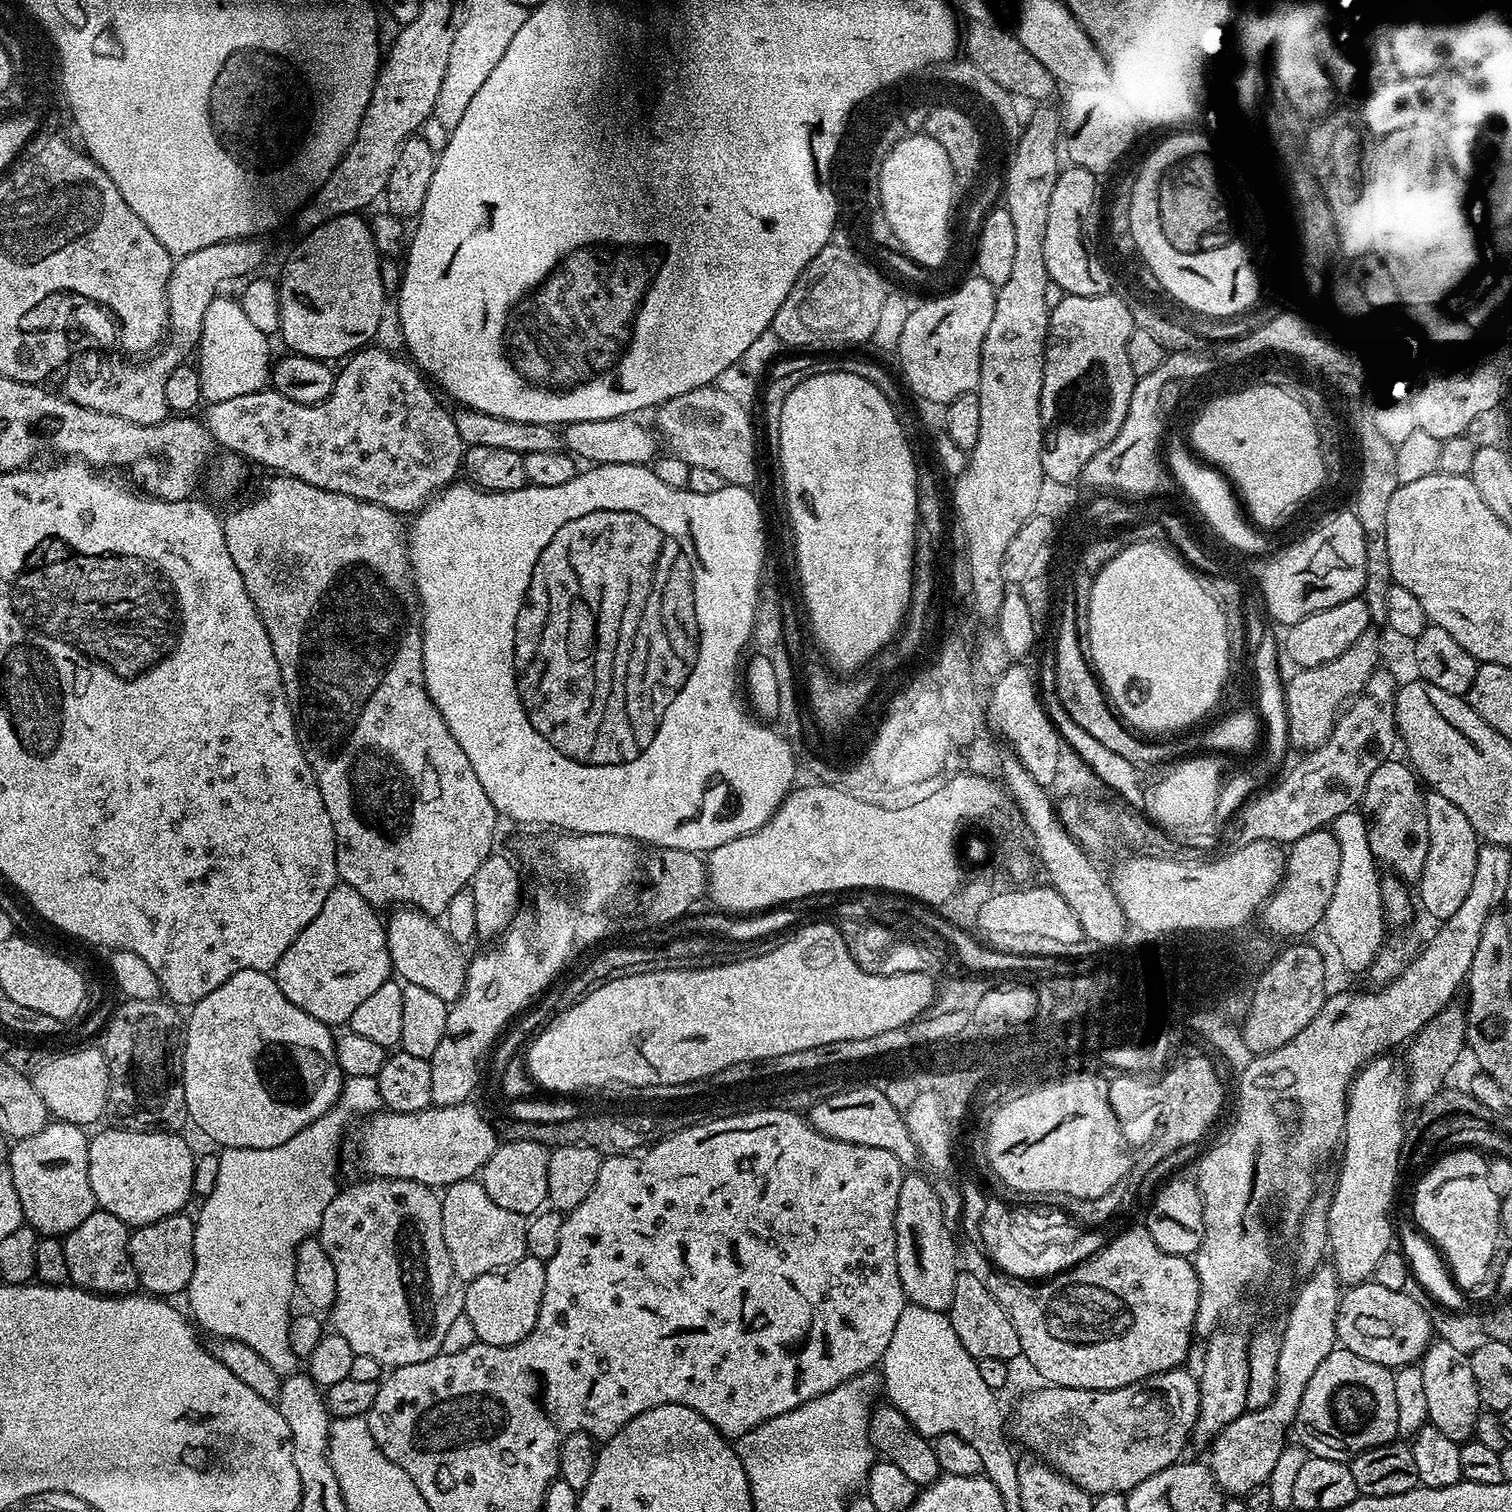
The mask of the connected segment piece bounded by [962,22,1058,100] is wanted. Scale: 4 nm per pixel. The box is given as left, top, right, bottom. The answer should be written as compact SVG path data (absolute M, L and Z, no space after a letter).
M995 22L969 23L968 37L963 37L962 48L968 51L968 60L976 64L980 70L998 82L1013 97L1025 96L1028 100L1048 100L1058 89L1058 81L1052 77L1050 70L1021 46L1019 40L1010 38Z

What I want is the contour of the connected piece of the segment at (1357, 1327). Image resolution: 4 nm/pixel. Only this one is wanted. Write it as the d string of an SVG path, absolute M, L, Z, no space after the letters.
M1375 1282L1353 1284L1340 1297L1340 1313L1336 1315L1336 1334L1339 1343L1349 1348L1354 1354L1378 1362L1384 1368L1393 1370L1417 1363L1427 1352L1434 1339L1432 1320L1428 1312L1407 1291L1386 1290L1386 1286L1378 1286Z

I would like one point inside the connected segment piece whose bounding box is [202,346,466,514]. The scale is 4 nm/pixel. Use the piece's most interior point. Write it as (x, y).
(380, 436)

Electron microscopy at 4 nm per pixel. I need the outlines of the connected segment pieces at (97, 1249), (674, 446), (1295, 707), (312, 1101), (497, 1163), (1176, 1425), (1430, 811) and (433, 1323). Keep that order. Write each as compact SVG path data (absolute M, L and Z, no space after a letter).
M97 1210L74 1231L63 1237L68 1280L78 1288L99 1292L106 1296L127 1296L137 1291L136 1275L128 1253L129 1225L123 1224L114 1214Z
M709 386L695 388L678 398L670 398L655 409L655 431L666 447L667 455L682 458L692 468L702 466L705 470L714 470L724 479L725 484L737 484L743 488L755 485L756 480L756 432L752 429L752 420L748 417L749 409L731 399L725 391Z
M1370 626L1346 654L1338 654L1336 660L1322 666L1299 669L1297 676L1287 681L1284 705L1288 711L1288 743L1293 749L1301 748L1301 753L1307 754L1326 742L1336 725L1336 717L1349 701L1359 696L1366 682L1381 667L1380 640L1381 633Z
M253 968L238 970L238 974L226 978L226 982L222 982L222 986L218 986L218 990L210 990L210 994L206 994L206 998L191 1005L189 1012L192 1013L187 1013L186 1016L186 1031L182 1045L182 1075L186 1106L191 1123L193 1125L196 1123L210 1139L217 1140L220 1146L253 1148L254 1150L282 1146L282 1142L290 1142L290 1138L294 1138L294 1134L298 1134L303 1128L310 1126L318 1118L322 1118L322 1114L326 1114L326 1110L330 1110L336 1105L336 1100L340 1097L340 1091L346 1079L336 1057L337 1037L332 1036L333 1029L329 1025L318 1022L318 1018L310 1018L310 1014L306 1014L306 1010L298 1010L298 1006L294 1006L294 1002L290 1002L286 998L286 994L282 994L275 975L259 972Z
M508 1140L501 1143L490 1154L478 1173L480 1185L490 1194L490 1199L498 1202L505 1210L514 1210L514 1214L528 1218L539 1213L545 1207L548 1198L546 1170L548 1169L549 1149L538 1142Z
M1181 1366L1172 1368L1168 1372L1159 1372L1150 1378L1140 1381L1139 1384L1122 1386L1114 1390L1086 1390L1085 1388L1058 1388L1055 1386L1040 1386L1037 1392L1032 1392L1029 1396L1024 1396L1020 1400L1020 1405L1016 1408L1016 1436L1025 1444L1029 1453L1035 1454L1043 1460L1049 1468L1061 1472L1068 1480L1073 1480L1079 1488L1085 1488L1096 1496L1101 1496L1107 1492L1131 1492L1138 1482L1146 1482L1150 1474L1158 1474L1158 1470L1166 1470L1171 1464L1177 1463L1184 1452L1184 1447L1188 1444L1188 1439L1193 1439L1196 1430L1196 1419L1200 1416L1200 1381L1195 1375L1187 1372L1187 1367Z
M1434 791L1425 795L1427 806L1427 826L1430 834L1430 846L1426 850L1426 866L1422 870L1418 887L1418 904L1425 908L1436 922L1450 918L1450 914L1458 914L1458 906L1462 906L1466 894L1470 894L1470 885L1474 883L1474 866L1478 866L1478 850L1481 841L1474 826L1466 814L1454 802Z
M364 1178L361 1184L352 1184L349 1188L341 1187L330 1202L330 1206L326 1206L322 1225L322 1240L327 1245L330 1258L336 1267L336 1281L338 1282L336 1303L330 1309L331 1327L339 1336L346 1338L346 1342L350 1342L350 1350L354 1350L356 1356L374 1358L374 1362L378 1362L381 1366L387 1366L389 1369L410 1366L414 1362L426 1362L430 1358L441 1355L440 1347L450 1325L454 1318L464 1314L466 1284L454 1270L454 1262L450 1262L450 1254L446 1250L446 1238L442 1238L442 1206L440 1202L441 1197L433 1189L413 1180Z

